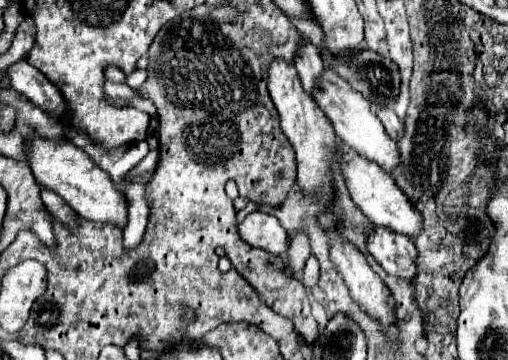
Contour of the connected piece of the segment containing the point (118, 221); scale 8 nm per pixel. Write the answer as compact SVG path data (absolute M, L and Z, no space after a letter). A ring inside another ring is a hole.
M31 140L31 152L29 152L29 166L35 176L35 180L53 192L57 192L81 218L91 222L107 222L117 228L127 226L127 196L121 192L117 184L111 182L111 176L101 170L89 154L85 154L81 148L73 146L71 142L55 142L55 140Z

